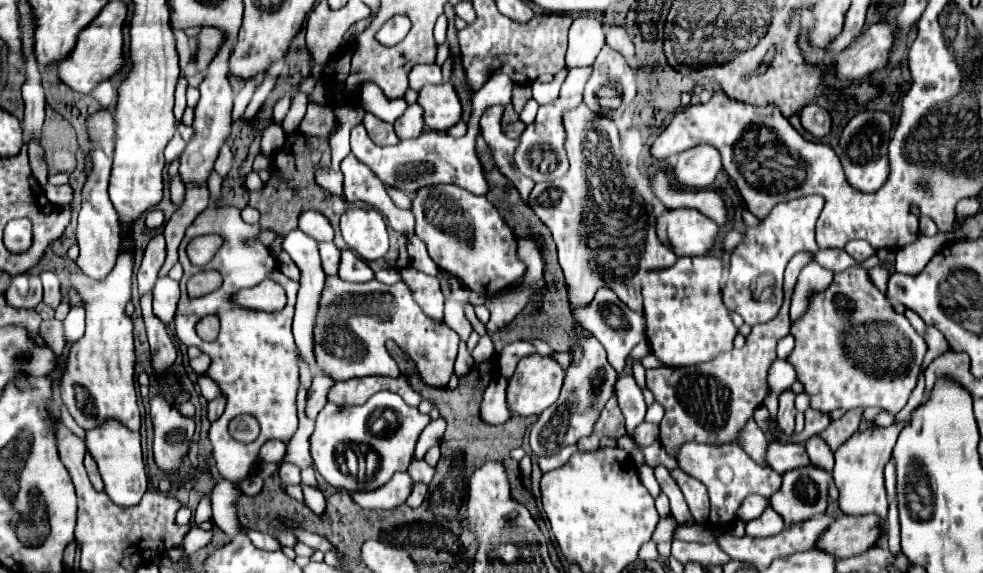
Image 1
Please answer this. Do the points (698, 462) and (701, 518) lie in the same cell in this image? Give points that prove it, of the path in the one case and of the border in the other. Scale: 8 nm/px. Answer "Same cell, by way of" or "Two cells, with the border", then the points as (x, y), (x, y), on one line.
Two cells, with the border (678, 467), (680, 470), (685, 471), (688, 476), (699, 480), (707, 488), (710, 501), (708, 525)

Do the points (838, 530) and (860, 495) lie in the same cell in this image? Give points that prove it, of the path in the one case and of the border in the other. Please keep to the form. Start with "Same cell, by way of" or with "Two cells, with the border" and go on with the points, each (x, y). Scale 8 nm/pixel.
Two cells, with the border (840, 513), (843, 515), (855, 517), (862, 517), (865, 515), (876, 515), (879, 518), (879, 527), (881, 528), (882, 532)

